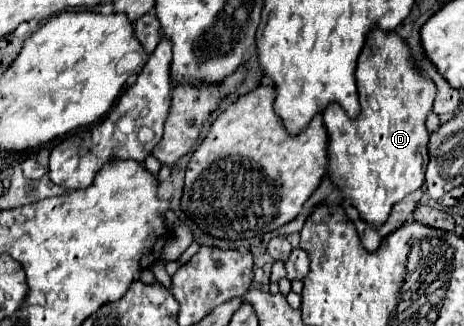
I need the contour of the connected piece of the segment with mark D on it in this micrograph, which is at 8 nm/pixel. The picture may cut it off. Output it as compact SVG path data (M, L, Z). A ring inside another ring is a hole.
M374 29L368 37L368 43L364 51L358 57L356 67L356 83L358 83L358 95L362 111L358 119L350 119L340 105L330 105L324 113L324 127L328 129L328 171L326 175L330 181L344 189L344 201L350 201L358 209L358 215L362 221L366 221L370 227L380 227L386 223L390 209L394 203L398 203L402 197L410 195L412 191L420 189L424 183L424 171L428 163L428 129L426 129L426 117L432 111L434 103L434 83L426 79L422 73L418 73L416 65L410 61L410 51L406 43L396 33L386 33Z

